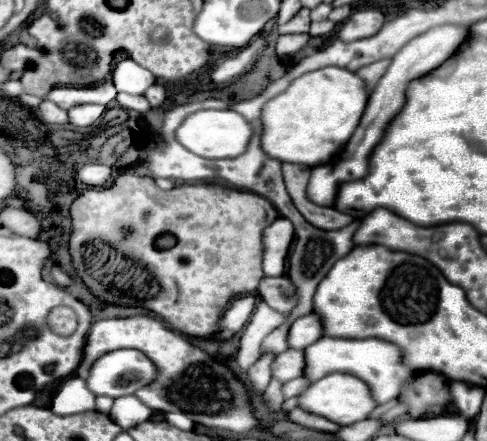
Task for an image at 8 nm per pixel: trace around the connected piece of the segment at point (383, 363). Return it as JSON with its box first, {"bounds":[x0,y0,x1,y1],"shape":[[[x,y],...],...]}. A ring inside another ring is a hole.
{"bounds":[304,338,414,404],"shape":[[[320,338],[316,344],[310,344],[304,350],[304,360],[306,360],[304,378],[308,378],[310,382],[316,382],[334,372],[350,374],[350,376],[364,380],[364,384],[368,384],[368,388],[372,388],[372,398],[376,400],[376,404],[386,404],[386,402],[394,400],[398,396],[402,384],[414,374],[414,370],[406,368],[400,362],[400,350],[394,344],[390,344],[386,340],[378,340],[378,338],[366,338],[366,340]]]}

